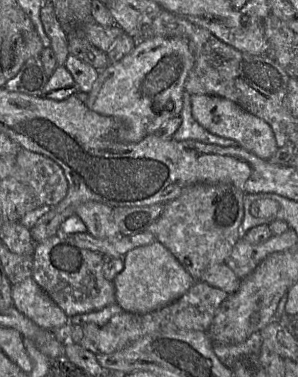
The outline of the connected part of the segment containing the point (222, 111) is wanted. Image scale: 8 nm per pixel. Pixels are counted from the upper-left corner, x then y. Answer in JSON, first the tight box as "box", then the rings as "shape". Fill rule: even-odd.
{"box":[191,95,278,160],"shape":[[[191,95],[193,118],[208,132],[235,140],[240,147],[255,156],[268,160],[278,146],[271,126],[263,119],[245,111],[231,100],[216,95]]]}

